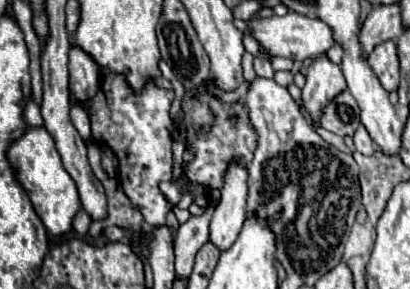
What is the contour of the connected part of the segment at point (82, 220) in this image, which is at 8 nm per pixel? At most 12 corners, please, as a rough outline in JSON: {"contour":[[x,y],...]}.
{"contour":[[81,209],[73,221],[73,229],[85,237],[91,217]]}

